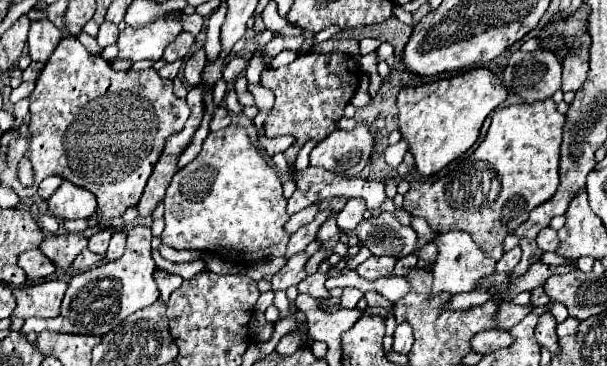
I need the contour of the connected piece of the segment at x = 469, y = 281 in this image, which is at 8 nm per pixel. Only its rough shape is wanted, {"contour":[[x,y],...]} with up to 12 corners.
{"contour":[[445,232],[433,264],[433,296],[471,292],[495,272],[467,232]]}

